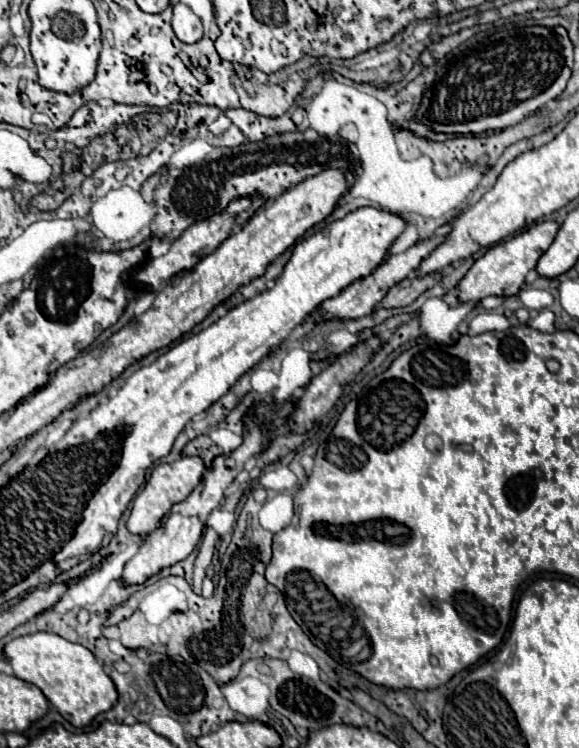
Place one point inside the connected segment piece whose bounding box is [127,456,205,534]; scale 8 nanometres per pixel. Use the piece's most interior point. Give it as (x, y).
(169, 484)

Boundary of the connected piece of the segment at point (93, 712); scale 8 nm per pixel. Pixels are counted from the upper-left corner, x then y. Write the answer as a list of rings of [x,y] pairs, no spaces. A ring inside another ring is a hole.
[[[35,632],[29,636],[19,636],[5,646],[5,656],[13,666],[15,676],[41,688],[59,714],[77,728],[89,726],[97,714],[109,712],[117,702],[117,688],[93,652],[57,634]]]

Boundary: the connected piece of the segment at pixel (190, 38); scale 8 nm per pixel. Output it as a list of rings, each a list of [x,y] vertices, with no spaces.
[[[181,2],[173,6],[173,30],[175,36],[185,44],[193,44],[203,36],[201,20],[193,14],[191,8],[187,8]]]

